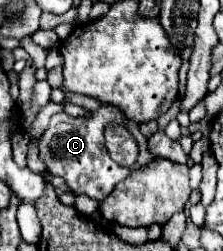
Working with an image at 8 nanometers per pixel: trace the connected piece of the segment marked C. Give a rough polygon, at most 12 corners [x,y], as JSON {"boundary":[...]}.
{"boundary":[[119,107],[57,113],[39,157],[73,195],[101,201],[131,173],[105,149],[105,127],[125,125],[139,145],[133,171],[155,159]]}

